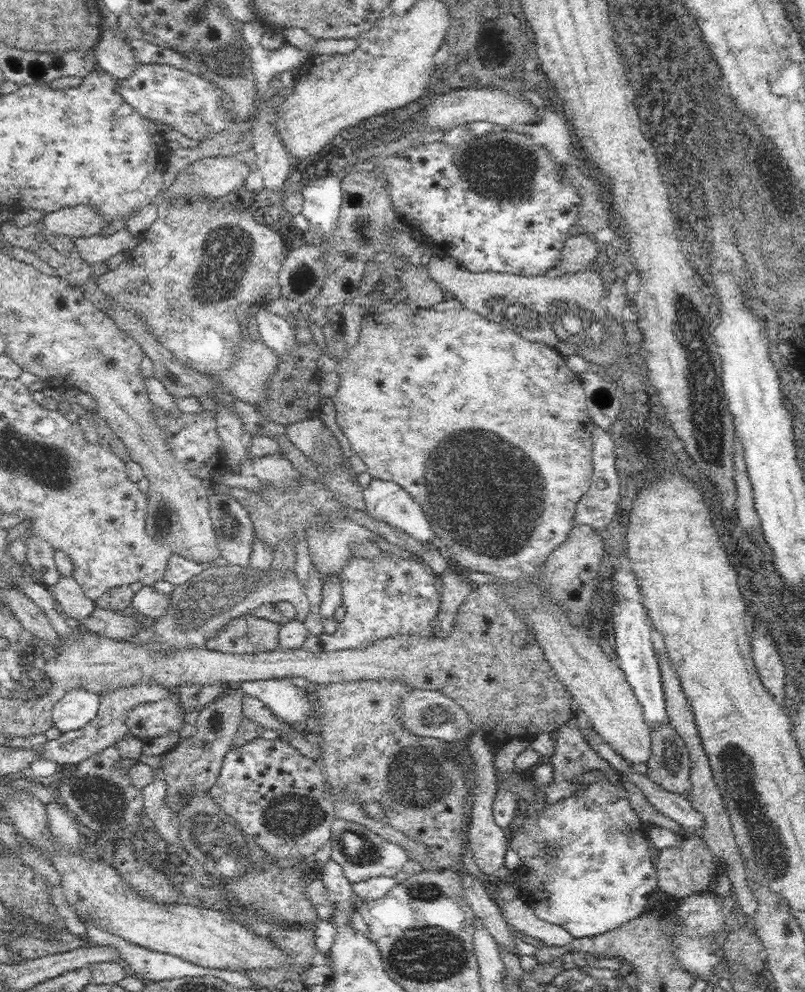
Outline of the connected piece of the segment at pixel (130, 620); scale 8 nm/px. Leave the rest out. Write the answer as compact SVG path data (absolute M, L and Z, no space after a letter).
M96 607L84 626L88 631L123 641L130 639L139 630L139 620L136 614L128 615L122 610Z

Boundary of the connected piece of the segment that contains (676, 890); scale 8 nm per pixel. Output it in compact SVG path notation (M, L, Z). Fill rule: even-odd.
M686 836L679 846L661 850L657 867L657 888L662 892L681 899L697 892L704 892L708 885L722 871L721 862L710 853L705 841L700 836Z

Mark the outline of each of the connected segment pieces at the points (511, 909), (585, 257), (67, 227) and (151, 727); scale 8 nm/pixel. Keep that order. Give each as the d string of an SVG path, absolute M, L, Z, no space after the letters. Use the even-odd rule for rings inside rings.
M523 900L500 901L501 913L504 920L514 930L523 932L541 940L544 945L566 947L573 936L561 926L552 924L536 915L532 904Z
M578 234L566 241L560 252L560 264L550 274L563 275L584 270L598 256L598 244L587 234Z
M77 204L65 206L49 212L40 221L41 232L44 237L49 235L66 235L76 240L82 236L99 234L101 229L108 226L100 211L94 209L94 205Z
M174 693L168 698L154 702L144 702L134 709L131 709L126 723L132 736L140 739L158 738L170 732L180 732L186 719L187 712Z

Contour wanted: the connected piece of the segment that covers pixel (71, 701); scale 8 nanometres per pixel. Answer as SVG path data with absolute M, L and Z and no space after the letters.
M81 686L70 690L53 709L54 726L62 732L77 732L88 726L99 712L101 698Z

